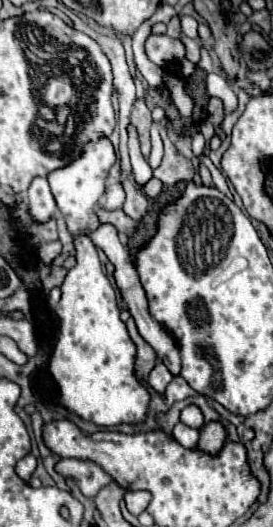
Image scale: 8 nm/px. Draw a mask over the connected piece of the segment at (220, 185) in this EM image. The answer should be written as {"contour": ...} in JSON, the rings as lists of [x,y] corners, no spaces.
{"contour":[[[202,156],[202,158],[200,158],[200,162],[202,162],[202,164],[205,164],[209,169],[212,176],[213,185],[215,185],[215,187],[226,196],[233,199],[233,196],[227,187],[228,184],[226,178],[221,174],[221,171],[214,166],[212,161],[208,160],[208,156]]]}

